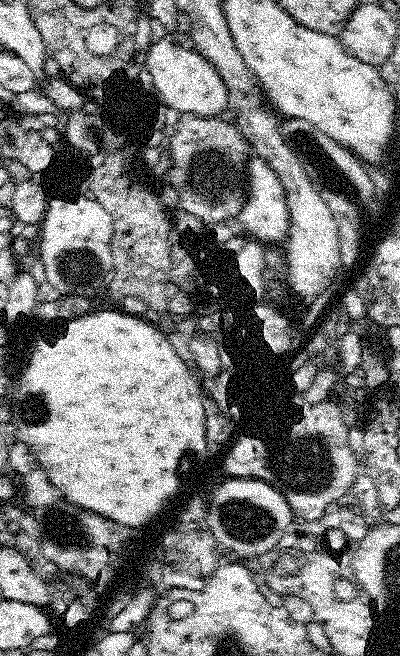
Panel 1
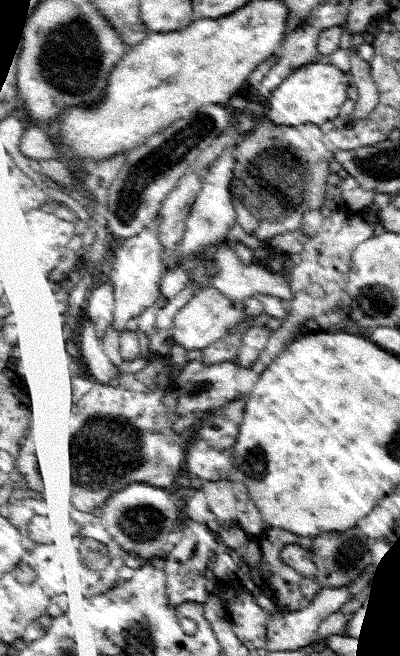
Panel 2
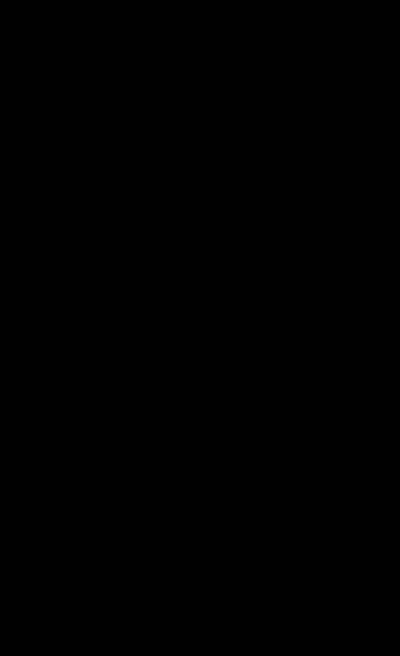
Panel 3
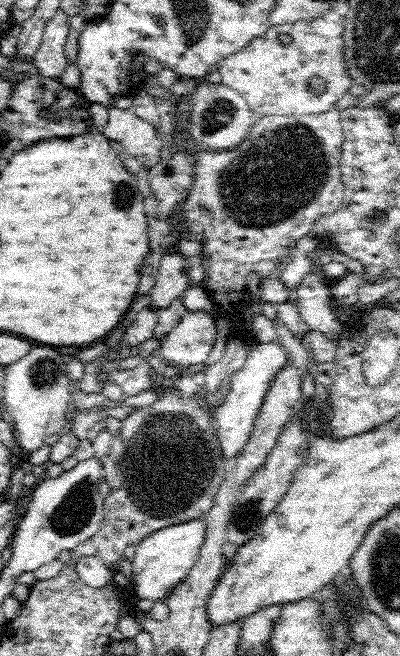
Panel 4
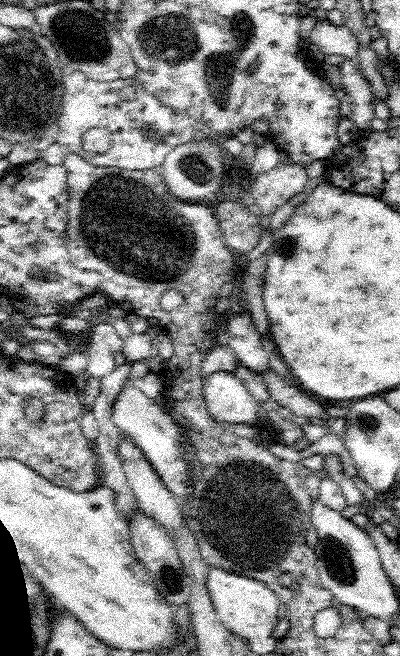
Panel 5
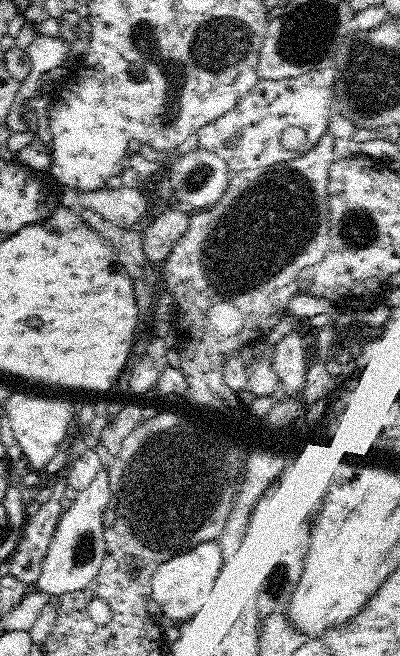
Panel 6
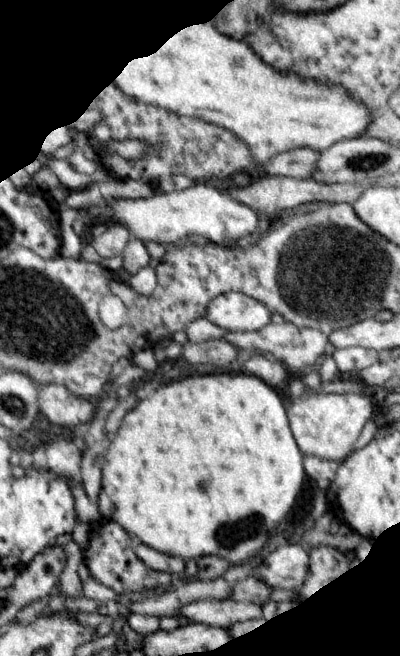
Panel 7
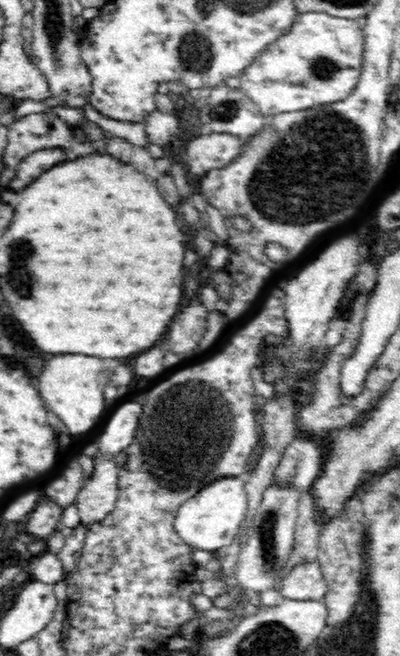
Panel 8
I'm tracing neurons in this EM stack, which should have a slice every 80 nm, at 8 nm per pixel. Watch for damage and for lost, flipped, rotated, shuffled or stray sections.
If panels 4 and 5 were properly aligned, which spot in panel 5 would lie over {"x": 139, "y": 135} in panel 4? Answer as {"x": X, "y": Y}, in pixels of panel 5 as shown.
{"x": 275, "y": 187}

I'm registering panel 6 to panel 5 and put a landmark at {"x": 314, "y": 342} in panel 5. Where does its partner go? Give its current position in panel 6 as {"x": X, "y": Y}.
{"x": 85, "y": 365}

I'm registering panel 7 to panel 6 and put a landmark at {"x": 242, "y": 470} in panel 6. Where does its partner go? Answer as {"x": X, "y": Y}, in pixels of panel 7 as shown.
{"x": 299, "y": 215}

